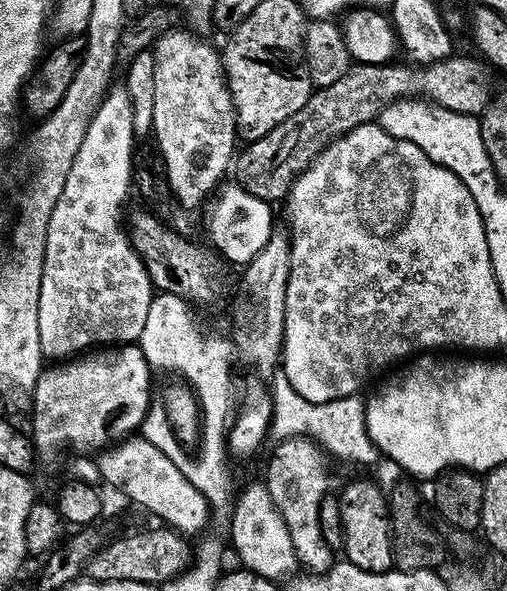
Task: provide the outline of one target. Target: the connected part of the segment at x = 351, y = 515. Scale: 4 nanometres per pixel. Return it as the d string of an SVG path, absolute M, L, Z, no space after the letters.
M352 481L338 493L344 524L343 556L354 567L371 573L387 573L392 564L392 523L388 520L388 499L372 481Z

